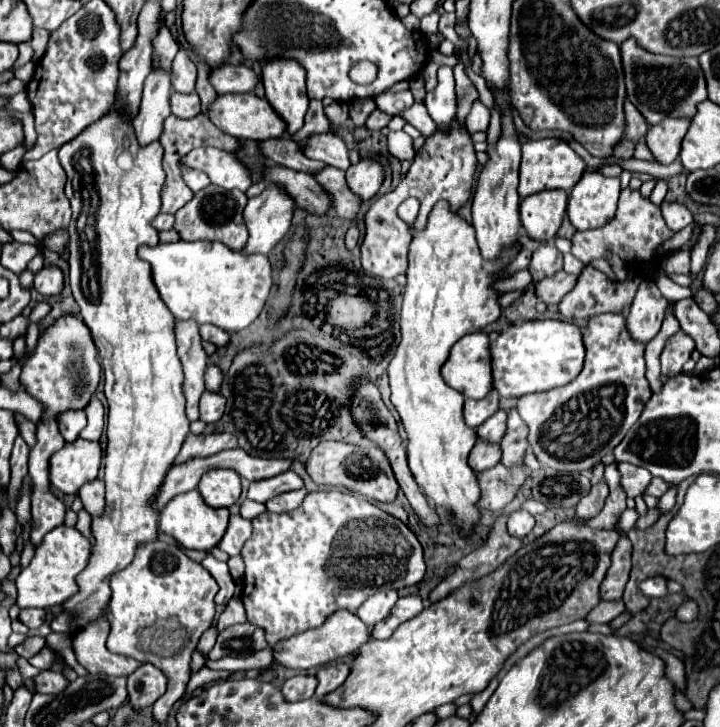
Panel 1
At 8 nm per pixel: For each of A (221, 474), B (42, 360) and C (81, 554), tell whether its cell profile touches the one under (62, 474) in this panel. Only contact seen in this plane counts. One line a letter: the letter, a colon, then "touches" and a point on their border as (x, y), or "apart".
A: apart
B: touches (47, 463)
C: apart

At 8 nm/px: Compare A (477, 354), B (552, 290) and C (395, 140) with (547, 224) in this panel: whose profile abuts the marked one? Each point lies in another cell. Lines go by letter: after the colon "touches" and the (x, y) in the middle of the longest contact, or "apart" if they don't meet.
A: apart
B: apart
C: apart

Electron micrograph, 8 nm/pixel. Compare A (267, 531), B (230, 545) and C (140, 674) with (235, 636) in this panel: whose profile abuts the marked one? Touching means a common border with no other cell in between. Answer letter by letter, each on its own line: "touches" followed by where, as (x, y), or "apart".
A: touches (262, 629)
B: apart
C: apart

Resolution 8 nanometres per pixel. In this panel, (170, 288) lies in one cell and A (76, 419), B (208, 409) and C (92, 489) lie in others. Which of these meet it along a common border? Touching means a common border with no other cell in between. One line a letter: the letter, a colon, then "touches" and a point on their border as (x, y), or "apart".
A: apart
B: apart
C: apart

